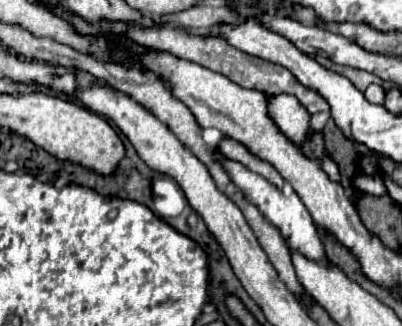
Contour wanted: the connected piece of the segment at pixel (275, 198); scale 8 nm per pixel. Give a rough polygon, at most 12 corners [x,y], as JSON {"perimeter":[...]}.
{"perimeter":[[240,162],[224,168],[288,246],[326,262],[298,194],[284,196]]}

